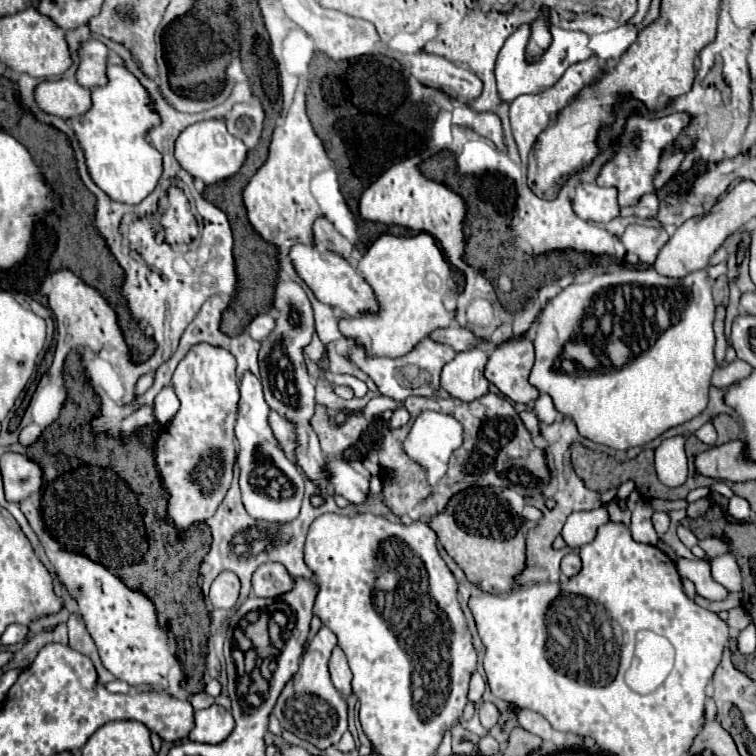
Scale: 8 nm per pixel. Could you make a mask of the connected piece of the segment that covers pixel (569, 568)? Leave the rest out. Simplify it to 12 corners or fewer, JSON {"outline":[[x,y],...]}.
{"outline":[[570,552],[562,558],[564,576],[576,576],[582,568],[580,556]]}

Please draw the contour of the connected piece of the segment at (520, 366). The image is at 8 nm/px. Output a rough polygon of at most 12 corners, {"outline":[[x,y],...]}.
{"outline":[[516,338],[492,350],[486,378],[514,402],[530,404],[534,346]]}

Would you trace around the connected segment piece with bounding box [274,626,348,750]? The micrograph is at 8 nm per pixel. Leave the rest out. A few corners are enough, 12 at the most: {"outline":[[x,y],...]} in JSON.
{"outline":[[322,626],[274,714],[320,750],[348,730],[328,674],[334,632]]}

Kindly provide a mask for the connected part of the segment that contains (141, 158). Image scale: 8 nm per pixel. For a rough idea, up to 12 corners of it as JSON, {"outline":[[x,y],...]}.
{"outline":[[124,66],[70,118],[92,182],[140,204],[162,174],[160,124]]}

